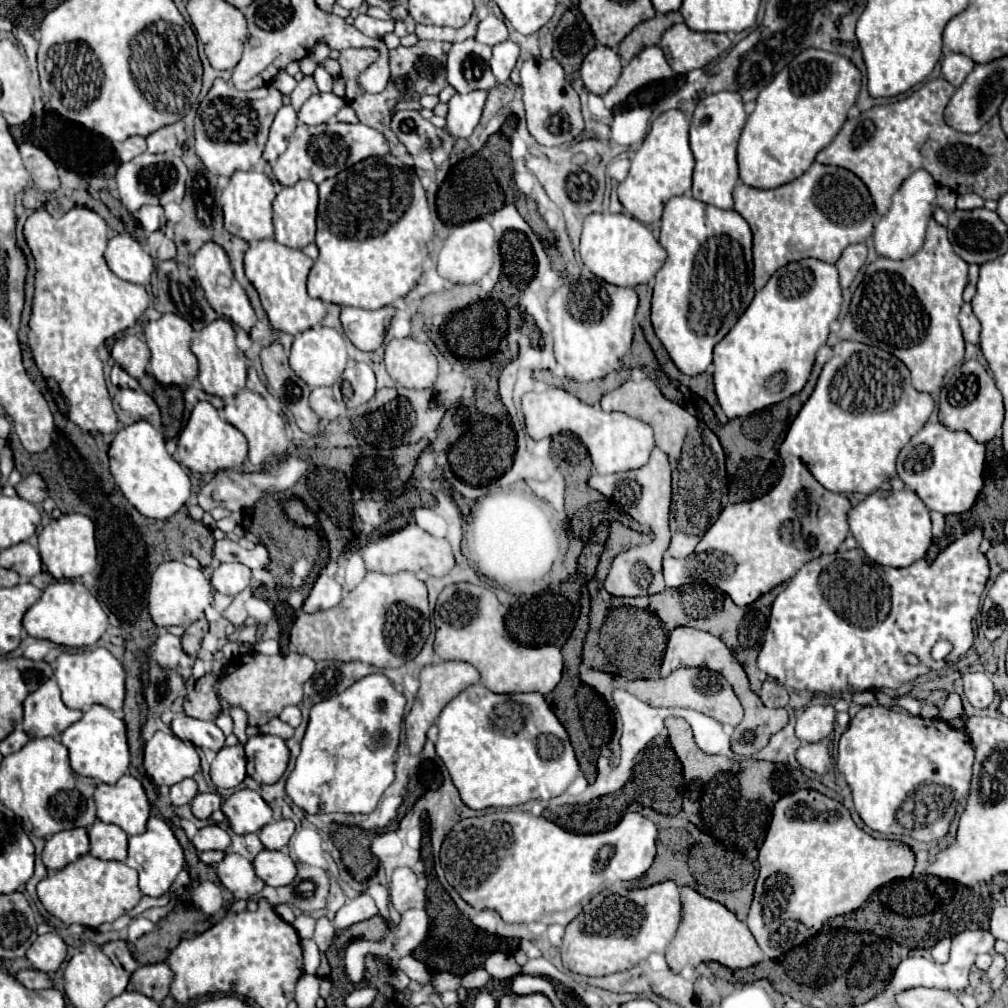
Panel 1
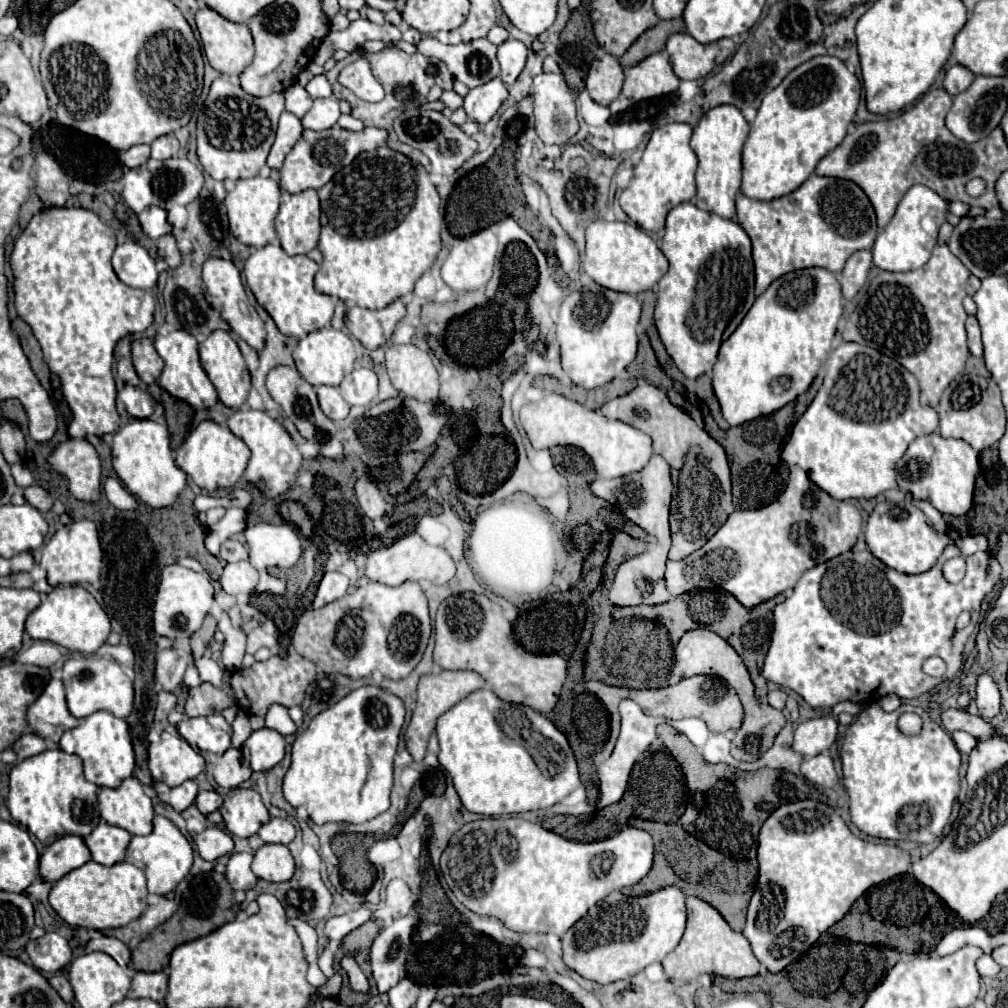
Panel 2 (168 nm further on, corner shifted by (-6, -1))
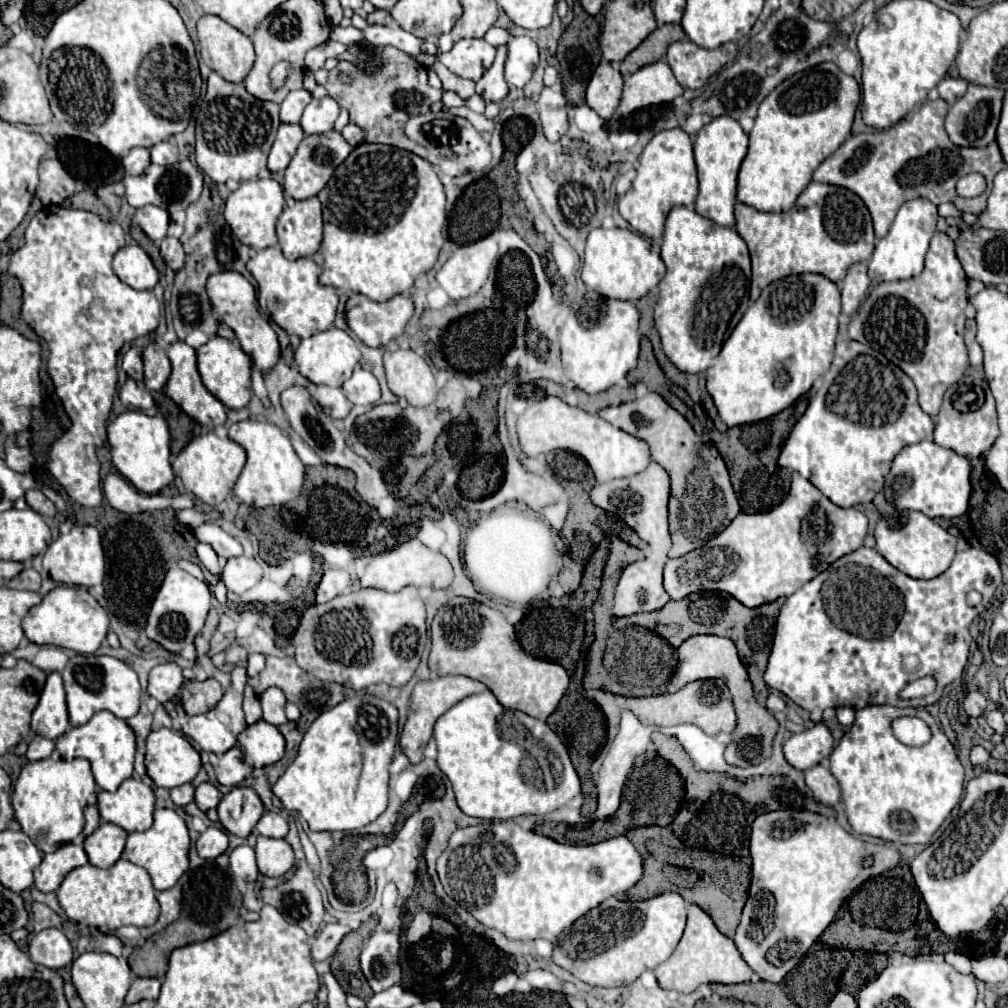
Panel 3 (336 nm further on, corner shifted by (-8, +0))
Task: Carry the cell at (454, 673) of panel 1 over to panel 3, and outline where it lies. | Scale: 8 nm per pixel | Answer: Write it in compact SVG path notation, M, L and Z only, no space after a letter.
M440 676L436 680L422 680L422 682L418 682L414 686L414 692L412 692L408 720L406 720L404 730L400 734L400 748L410 758L410 762L412 764L418 764L422 760L422 752L424 752L428 740L432 738L432 728L434 728L436 720L446 710L450 710L454 704L458 704L466 696L476 694L476 692L484 692L484 690L486 690L486 686L482 682L472 680L468 676Z

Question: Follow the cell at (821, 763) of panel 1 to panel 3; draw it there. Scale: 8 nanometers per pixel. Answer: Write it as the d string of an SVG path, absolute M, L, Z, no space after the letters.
M816 764L814 768L806 770L806 786L812 790L816 800L828 806L834 806L840 802L840 786L824 764Z

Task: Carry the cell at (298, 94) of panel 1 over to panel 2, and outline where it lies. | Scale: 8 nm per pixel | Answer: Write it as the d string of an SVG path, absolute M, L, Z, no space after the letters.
M294 83L292 87L288 87L284 91L286 95L286 111L288 113L294 113L296 117L302 117L310 107L312 107L312 99L310 95L306 93L304 87L300 87L298 83Z

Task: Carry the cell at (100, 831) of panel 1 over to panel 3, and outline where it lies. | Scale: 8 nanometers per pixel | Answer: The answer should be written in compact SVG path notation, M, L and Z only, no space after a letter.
M102 822L86 840L84 850L88 854L88 862L98 868L110 868L124 852L128 832L116 824Z

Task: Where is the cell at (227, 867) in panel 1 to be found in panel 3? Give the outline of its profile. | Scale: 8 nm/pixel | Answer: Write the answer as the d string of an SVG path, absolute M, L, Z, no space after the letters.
M238 846L230 854L230 868L234 876L244 878L246 882L254 882L258 878L258 866L256 866L256 856L250 846Z

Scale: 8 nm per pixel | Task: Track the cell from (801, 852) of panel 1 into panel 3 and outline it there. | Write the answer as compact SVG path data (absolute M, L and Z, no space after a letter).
M776 810L760 814L752 824L750 834L750 856L752 856L752 884L750 896L742 912L740 926L734 942L748 962L748 966L768 982L780 982L818 940L818 936L836 918L842 902L854 888L872 876L880 876L900 864L900 852L886 846L868 846L848 834L842 826L826 820L820 814L808 810Z

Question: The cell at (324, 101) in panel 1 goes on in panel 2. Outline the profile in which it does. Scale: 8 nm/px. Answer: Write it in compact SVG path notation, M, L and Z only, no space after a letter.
M336 97L314 99L312 109L302 117L302 125L304 129L324 131L324 129L330 129L338 121L338 117L340 117L340 107Z

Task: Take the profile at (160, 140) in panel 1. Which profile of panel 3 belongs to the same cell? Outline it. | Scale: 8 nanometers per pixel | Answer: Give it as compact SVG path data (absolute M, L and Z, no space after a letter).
M164 140L158 142L156 146L152 146L152 162L156 164L174 164L178 160L178 146L172 140Z

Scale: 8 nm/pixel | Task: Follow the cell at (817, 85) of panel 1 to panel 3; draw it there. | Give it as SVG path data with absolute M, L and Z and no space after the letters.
M834 62L816 64L810 70L798 72L776 86L760 104L754 128L750 132L748 154L740 166L738 174L738 200L762 210L762 212L784 212L790 210L800 196L800 192L812 180L818 164L828 158L842 142L850 136L854 112L860 102L860 86L858 82L842 72Z

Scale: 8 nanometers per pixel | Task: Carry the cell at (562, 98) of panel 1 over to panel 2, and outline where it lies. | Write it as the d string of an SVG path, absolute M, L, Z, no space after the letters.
M542 73L534 77L536 133L548 145L564 145L578 131L574 95L562 73Z

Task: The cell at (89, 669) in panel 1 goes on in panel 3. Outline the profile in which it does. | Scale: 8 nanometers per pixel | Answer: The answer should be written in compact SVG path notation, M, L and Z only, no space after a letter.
M76 654L68 660L64 672L64 688L66 688L66 704L68 704L68 714L70 722L74 726L86 724L96 712L108 710L118 718L132 718L138 712L140 706L140 682L136 672L124 664L118 658L112 656L84 656Z

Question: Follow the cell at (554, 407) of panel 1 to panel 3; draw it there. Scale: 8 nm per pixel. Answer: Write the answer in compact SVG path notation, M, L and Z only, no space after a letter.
M546 396L526 408L526 412L518 418L518 436L526 456L538 456L552 450L570 450L580 454L590 464L596 482L634 476L650 464L650 448L644 440L614 428L598 414L588 414L582 408L568 406L556 396Z

